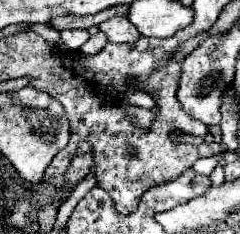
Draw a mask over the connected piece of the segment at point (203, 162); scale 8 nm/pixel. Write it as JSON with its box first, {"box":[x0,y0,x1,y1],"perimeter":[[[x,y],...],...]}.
{"box":[193,155,219,176],"perimeter":[[[219,155],[208,157],[208,158],[201,158],[195,162],[193,166],[193,170],[201,175],[210,176],[212,171],[218,165]]]}

